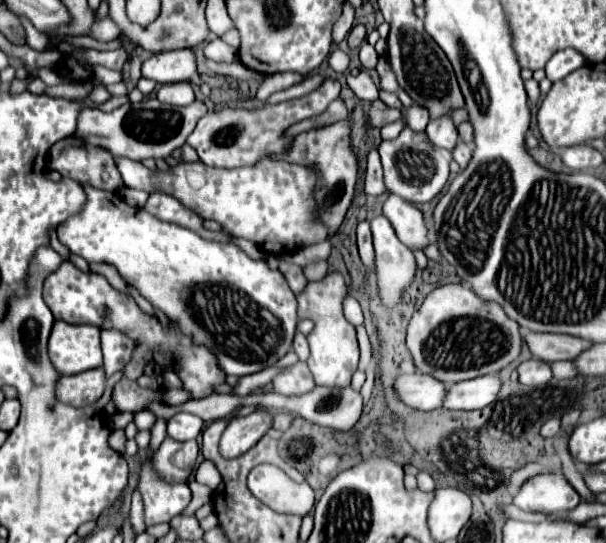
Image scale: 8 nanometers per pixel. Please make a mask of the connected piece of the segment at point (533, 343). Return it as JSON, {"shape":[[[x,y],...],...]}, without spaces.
{"shape":[[[523,333],[523,341],[527,343],[533,357],[541,361],[561,361],[573,359],[587,347],[589,341],[571,337],[571,335],[553,335],[553,333]]]}

